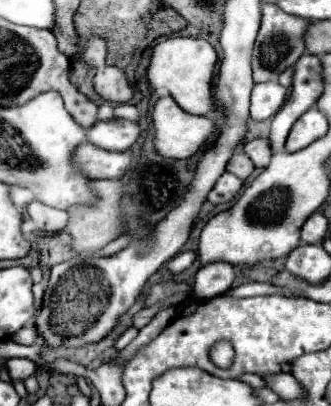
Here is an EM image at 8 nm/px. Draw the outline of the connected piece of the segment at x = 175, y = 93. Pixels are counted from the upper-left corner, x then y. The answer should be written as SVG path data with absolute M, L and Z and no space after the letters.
M167 38L159 42L149 60L147 82L153 90L163 90L189 114L209 114L213 112L215 100L211 96L211 82L215 76L217 54L213 46L203 38Z

